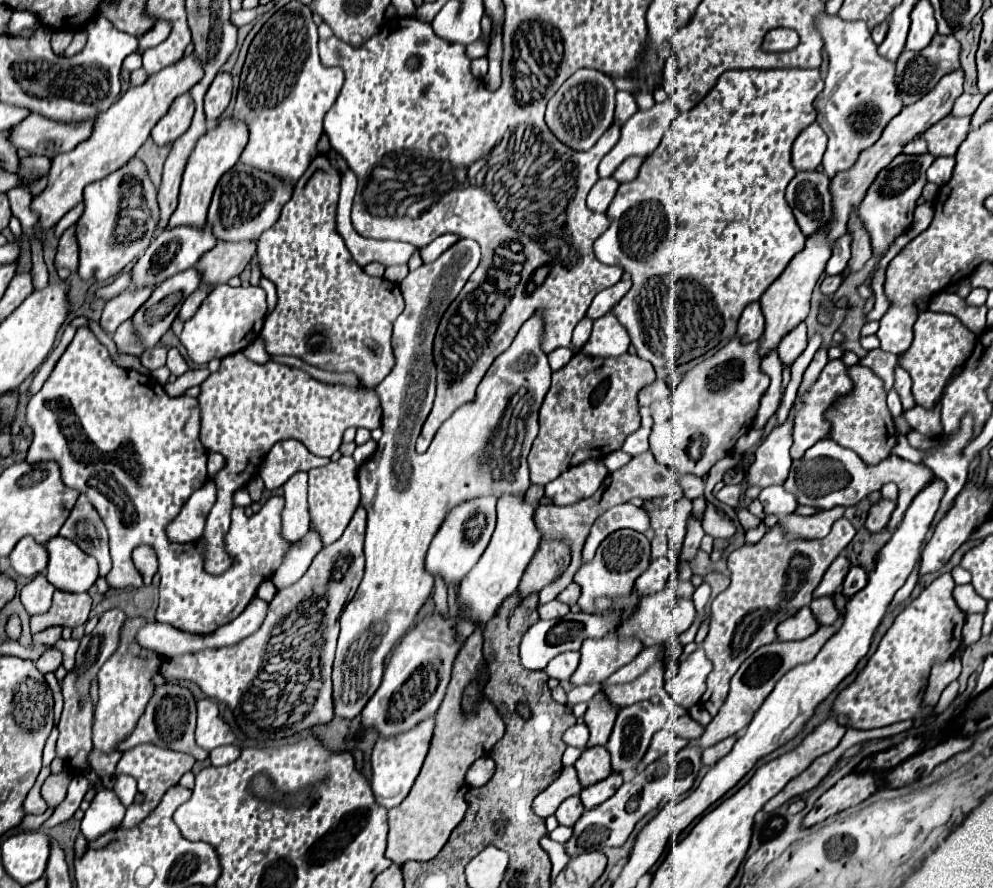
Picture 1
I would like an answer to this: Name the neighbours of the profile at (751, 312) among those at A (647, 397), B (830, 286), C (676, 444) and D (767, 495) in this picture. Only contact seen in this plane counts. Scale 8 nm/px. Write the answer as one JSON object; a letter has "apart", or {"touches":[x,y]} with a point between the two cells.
{"A":"apart","B":"apart","C":{"touches":[743,342]},"D":"apart"}

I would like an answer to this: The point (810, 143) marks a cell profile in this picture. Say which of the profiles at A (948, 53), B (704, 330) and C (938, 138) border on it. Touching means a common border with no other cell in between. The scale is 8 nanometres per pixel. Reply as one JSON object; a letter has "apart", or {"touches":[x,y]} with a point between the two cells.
{"A":"apart","B":{"touches":[792,145]},"C":"apart"}

